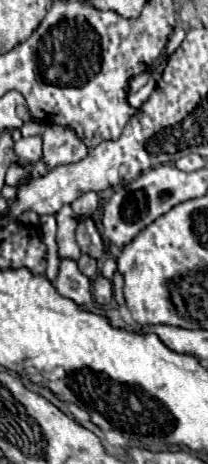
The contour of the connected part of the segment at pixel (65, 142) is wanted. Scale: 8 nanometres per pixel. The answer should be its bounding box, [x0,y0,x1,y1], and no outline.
[43,126,87,170]

